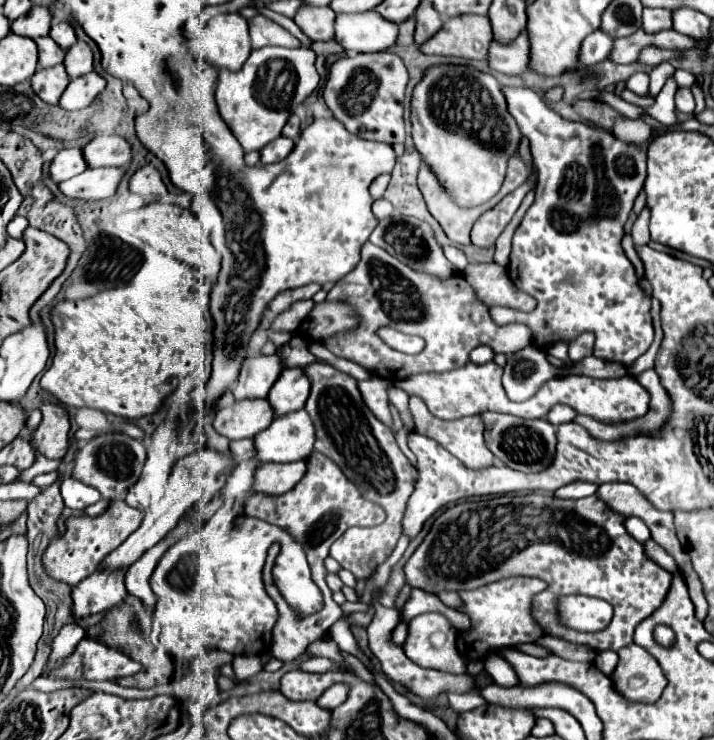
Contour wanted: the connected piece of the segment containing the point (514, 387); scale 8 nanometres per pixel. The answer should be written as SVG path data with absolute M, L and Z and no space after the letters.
M529 345L507 357L503 387L511 401L525 401L533 397L545 381L559 375L561 369L547 361L547 353Z

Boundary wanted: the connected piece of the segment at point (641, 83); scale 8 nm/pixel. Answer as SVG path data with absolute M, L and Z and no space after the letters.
M637 73L635 77L631 75L631 77L627 79L627 89L635 91L635 93L639 93L639 95L647 95L647 87L649 87L649 77L647 77L647 73Z

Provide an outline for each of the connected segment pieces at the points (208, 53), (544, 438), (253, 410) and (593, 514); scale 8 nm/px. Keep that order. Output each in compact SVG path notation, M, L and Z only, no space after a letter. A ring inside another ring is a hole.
M239 13L209 19L205 33L185 43L193 59L205 59L215 69L239 71L251 53L247 21Z
M485 411L479 413L485 423L485 443L495 457L499 457L507 467L519 469L523 473L539 473L553 463L555 457L555 427L545 419L523 419L505 413Z
M251 399L251 401L235 401L227 407L221 407L215 415L213 427L219 435L233 439L247 439L255 433L263 431L273 421L271 405L265 399Z
M539 493L499 495L499 497L463 501L435 519L431 531L427 533L423 543L417 547L417 551L411 555L411 559L405 565L407 583L411 587L439 593L441 589L451 589L451 591L475 589L485 583L515 575L539 577L547 583L547 589L535 595L533 617L541 623L547 635L557 635L573 643L583 643L595 651L603 651L603 649L619 651L621 647L633 643L635 627L663 603L671 585L671 573L659 567L643 553L643 545L627 533L623 521L625 517L611 511L597 495L575 501L565 501L555 495L551 497ZM565 595L589 595L611 603L615 609L613 621L609 623L609 627L597 633L581 633L563 625L559 619L557 601L559 597Z

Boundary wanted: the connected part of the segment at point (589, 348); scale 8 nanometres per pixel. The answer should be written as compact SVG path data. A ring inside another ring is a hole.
M591 333L579 335L579 339L569 343L569 359L573 359L573 363L583 361L585 357L589 357L593 353L593 343L595 343L595 335L591 335Z

